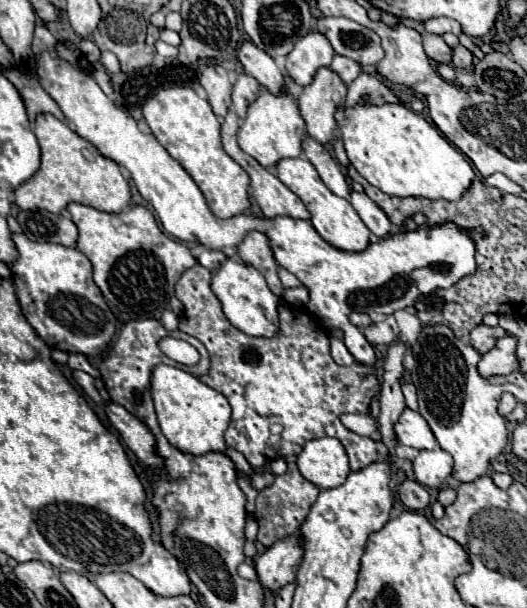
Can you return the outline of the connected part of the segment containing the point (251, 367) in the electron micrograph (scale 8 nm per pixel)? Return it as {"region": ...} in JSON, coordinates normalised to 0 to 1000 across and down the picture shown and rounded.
{"region":[[[366,438],[347,447],[340,464],[332,467],[332,490],[343,493],[347,500],[347,520],[340,526],[340,543],[370,553],[381,559],[400,586],[400,605],[389,618],[381,618],[381,628],[400,635],[404,641],[419,645],[438,671],[438,694],[427,711],[427,727],[435,737],[454,740],[469,760],[480,770],[503,770],[507,760],[514,760],[522,750],[552,750],[567,747],[579,734],[579,727],[594,720],[613,720],[613,717],[636,717],[647,724],[647,730],[658,740],[666,773],[685,773],[696,763],[715,757],[719,734],[704,720],[677,717],[662,711],[647,694],[643,681],[651,678],[670,678],[670,681],[696,681],[704,658],[723,651],[723,628],[715,622],[715,605],[712,602],[693,602],[693,599],[666,599],[666,602],[643,602],[624,582],[624,546],[617,543],[613,533],[605,533],[590,520],[567,520],[583,516],[579,507],[548,507],[552,500],[533,500],[529,520],[533,520],[533,539],[518,556],[480,556],[450,543],[431,520],[423,520],[423,507],[416,500],[416,490],[408,480],[400,480],[400,444],[385,438]]]}

